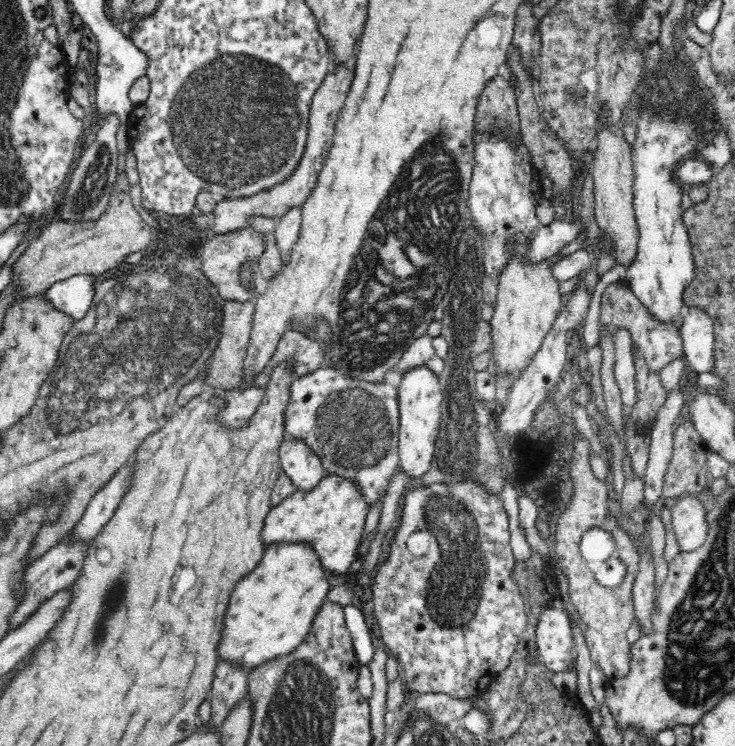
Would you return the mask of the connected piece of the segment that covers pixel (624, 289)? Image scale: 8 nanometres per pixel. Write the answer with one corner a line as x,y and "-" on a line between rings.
623,281
610,284
604,290
600,302
599,321
600,331
605,328
613,333
620,326
626,328
630,332
632,345
639,350
650,372
660,372
666,364
670,364
676,358
681,358
684,354
680,329
674,323
662,323
658,319
654,319
652,314
646,311
646,306
642,305
640,299

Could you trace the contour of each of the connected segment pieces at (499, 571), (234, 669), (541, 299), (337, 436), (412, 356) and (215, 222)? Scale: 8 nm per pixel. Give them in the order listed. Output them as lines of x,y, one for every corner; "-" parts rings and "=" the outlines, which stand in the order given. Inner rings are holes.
468,479
451,483
425,484
424,486
410,490
404,498
401,499
404,504
402,516
399,518
400,524
393,528
392,534
386,543
384,557
378,564
373,590
373,603
375,606
374,616
377,619
382,631
382,639
386,643
388,653
397,659
398,665
402,669
402,677
405,684
412,691
420,695
424,694
448,694
451,699
472,699
482,696
488,690
492,680
498,678
498,674
505,670
510,664
514,655
515,648
519,644
524,629
527,626
527,612
521,592
518,590
518,584
512,579
513,569
517,562
514,559
512,548
510,547
510,530
508,529
508,514
504,509
504,503
500,496
490,493
484,485
478,481
-
429,529
431,532
430,549
424,556
418,556
406,547
405,539
410,536
412,531
=
219,661
210,692
212,698
210,719
201,723
205,723
210,729
220,730
230,710
236,708
238,700
247,696
248,676
249,671
230,662
=
525,250
521,253
516,251
500,271
500,278
496,279
497,301
489,321
493,344
490,358
494,359
497,370
504,374
511,373
514,378
518,378
534,358
563,307
560,283
554,279
550,264
546,259
537,263
526,261
524,254
=
326,365
294,378
289,389
284,422
286,435
306,441
321,458
326,473
354,481
370,508
373,502
386,495
392,474
400,470
397,388
383,380
369,383
349,378
=
426,334
420,336
418,340
414,340
412,346
404,351
402,358
398,360
398,364
392,370
404,374
407,370
424,364
439,376
445,369
445,361
436,354
432,338
433,336
=
340,63
325,76
320,88
312,98
309,118
308,118
308,138
304,155
300,160
299,166
295,168
294,173
280,185
274,186
268,191
263,191
258,195
246,198
222,198
217,201
214,213
204,215
198,210
194,210
192,216
192,226
198,232
208,233
210,235
218,233
229,233
250,227
250,218
252,216
264,216
271,219
280,219
286,212
289,212
294,206
301,207
303,202
310,196
314,190
318,176
322,171
324,162
329,156
329,150
333,144
333,136
339,112
344,106
346,97
350,90
350,84
354,78
354,66

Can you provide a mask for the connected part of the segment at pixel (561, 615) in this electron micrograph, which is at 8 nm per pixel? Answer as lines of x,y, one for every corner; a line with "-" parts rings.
544,608
536,626
536,645
538,660
553,674
573,667
576,650
566,608

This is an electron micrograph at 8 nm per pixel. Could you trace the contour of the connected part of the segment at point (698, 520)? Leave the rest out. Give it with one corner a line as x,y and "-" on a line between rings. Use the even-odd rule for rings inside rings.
683,495
670,502
672,532
680,552
700,548
708,534
705,508
698,495

